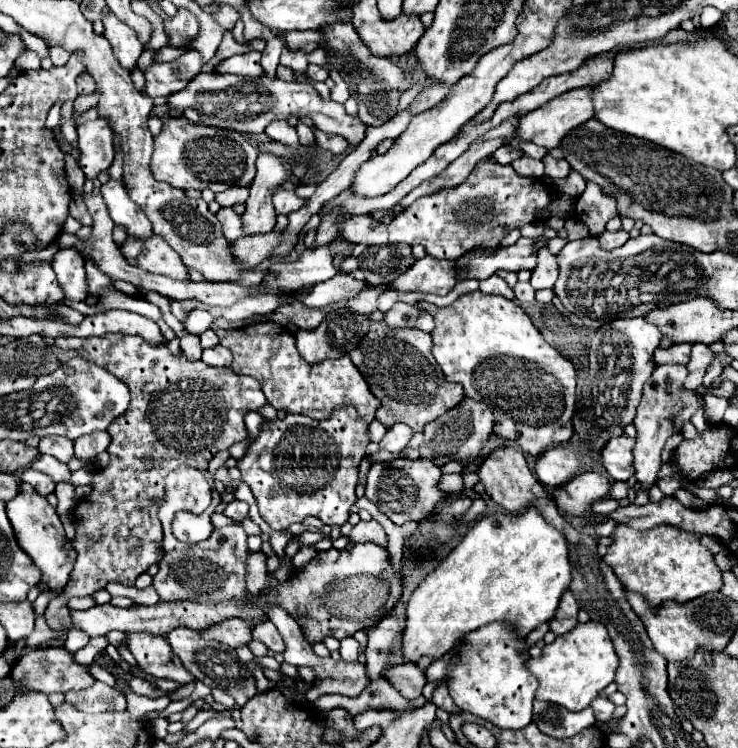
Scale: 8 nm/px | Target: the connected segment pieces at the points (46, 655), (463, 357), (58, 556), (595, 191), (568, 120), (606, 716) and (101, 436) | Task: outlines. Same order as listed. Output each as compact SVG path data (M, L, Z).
M44 647L22 655L18 663L12 667L12 679L16 683L22 683L26 689L40 693L68 693L84 689L92 683L90 673L82 671L82 665L76 663L74 655L64 647Z
M474 291L458 297L448 307L420 301L418 309L434 317L432 355L446 379L462 385L466 397L484 403L492 411L498 437L518 443L532 457L572 437L570 417L576 409L574 365L544 341L516 301Z
M24 483L22 495L18 495L18 499L12 499L10 503L6 503L6 513L12 523L20 549L26 551L26 555L32 559L32 563L42 573L42 579L40 579L42 591L60 593L66 587L68 577L74 569L76 551L72 547L72 541L64 535L64 527L62 527L62 521L60 521L56 509L46 501L46 497L38 495L38 491L34 491L34 487Z
M588 181L584 195L576 199L574 217L578 221L584 221L592 235L600 235L604 233L606 223L616 215L618 215L618 209L614 199L610 195L604 195L596 183Z
M590 85L588 87L580 87L580 89L572 89L572 91L566 91L566 93L558 95L558 97L554 97L550 103L530 111L528 115L522 117L522 121L518 125L518 135L516 135L516 139L510 141L510 145L518 147L520 141L532 141L532 143L536 143L540 147L546 147L546 149L558 147L562 137L568 131L572 131L574 127L578 127L578 125L582 125L582 123L586 123L588 119L594 117L592 91L594 91L594 87L590 87Z
M598 697L594 699L594 703L590 703L592 711L594 711L594 717L598 721L610 721L612 719L612 711L614 711L614 703L606 697Z
M94 431L90 435L82 435L74 441L74 453L80 461L92 461L98 453L106 451L110 445L108 431Z

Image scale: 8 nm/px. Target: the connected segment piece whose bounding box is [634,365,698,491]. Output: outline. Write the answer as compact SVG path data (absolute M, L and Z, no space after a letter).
M658 365L652 373L652 377L646 381L642 403L638 405L638 413L634 419L636 425L636 449L634 449L634 467L636 467L636 479L642 489L650 491L658 483L658 471L662 467L660 453L664 449L664 443L670 435L678 433L688 421L694 411L698 409L698 399L694 391L682 389L682 383L686 379L686 367L684 365Z

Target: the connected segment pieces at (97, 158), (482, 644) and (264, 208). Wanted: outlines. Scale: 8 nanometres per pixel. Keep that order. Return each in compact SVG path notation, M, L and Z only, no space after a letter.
M104 119L80 123L78 125L78 149L82 151L80 167L88 179L96 179L100 171L108 171L114 161L114 133L110 131L108 123Z
M490 623L478 631L472 631L466 635L466 643L458 647L460 661L450 665L448 669L448 687L454 703L462 709L468 711L484 721L494 723L500 729L522 729L532 721L532 701L534 693L538 689L538 679L526 671L526 661L522 659L522 649L524 649L524 639L516 637L516 631L510 625L504 623Z
M260 153L256 167L258 171L250 187L250 197L246 199L246 211L240 215L244 235L264 235L274 229L276 211L272 195L288 175L288 163L270 153Z

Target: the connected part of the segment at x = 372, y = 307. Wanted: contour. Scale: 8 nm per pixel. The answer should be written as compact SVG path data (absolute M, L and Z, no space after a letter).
M364 291L362 295L350 299L350 301L346 303L346 307L348 307L348 311L352 311L352 313L368 315L368 313L376 311L376 299L378 299L378 293L374 293L374 291Z

